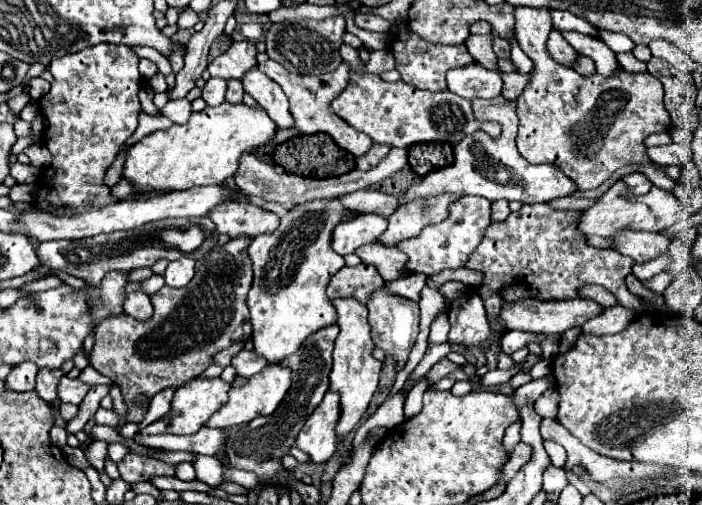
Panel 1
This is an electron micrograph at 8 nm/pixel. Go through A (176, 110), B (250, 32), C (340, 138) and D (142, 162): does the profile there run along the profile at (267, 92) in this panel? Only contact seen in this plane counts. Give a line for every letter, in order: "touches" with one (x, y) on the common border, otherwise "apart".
A: apart
B: apart
C: touches (282, 92)
D: touches (268, 115)

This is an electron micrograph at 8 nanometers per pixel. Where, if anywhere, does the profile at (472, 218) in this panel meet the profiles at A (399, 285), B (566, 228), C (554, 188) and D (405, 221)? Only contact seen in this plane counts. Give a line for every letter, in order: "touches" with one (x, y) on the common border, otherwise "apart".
A: touches (418, 272)
B: touches (478, 243)
C: touches (475, 195)
D: touches (427, 224)

